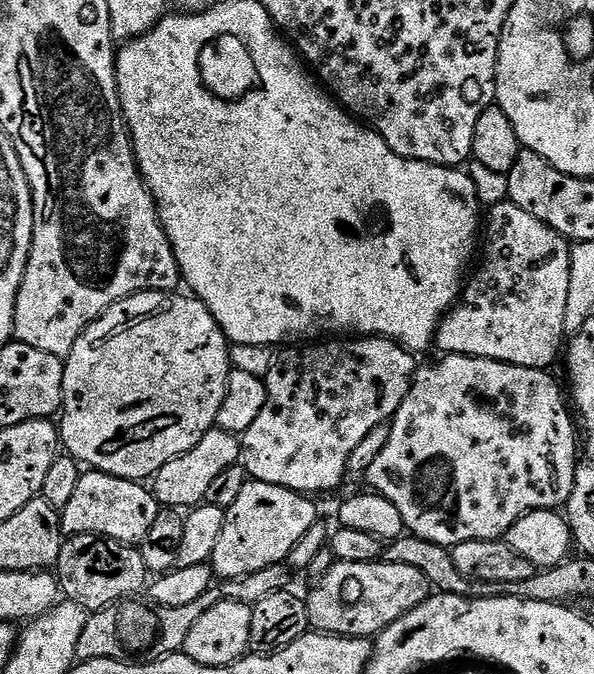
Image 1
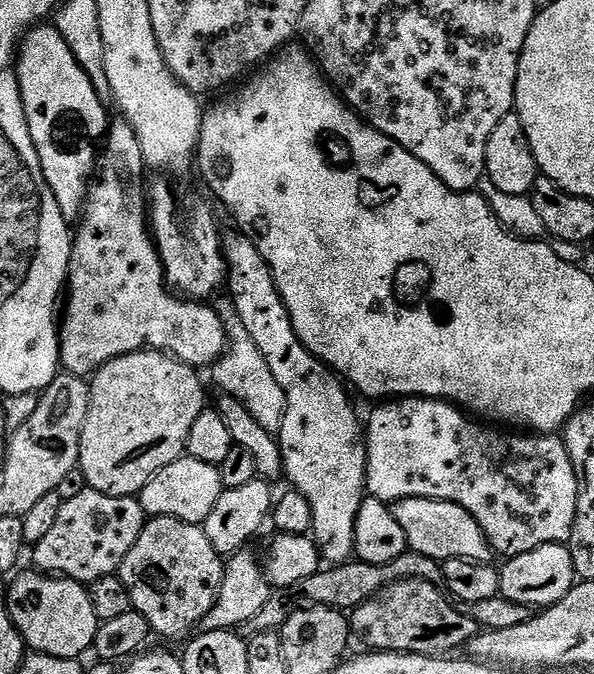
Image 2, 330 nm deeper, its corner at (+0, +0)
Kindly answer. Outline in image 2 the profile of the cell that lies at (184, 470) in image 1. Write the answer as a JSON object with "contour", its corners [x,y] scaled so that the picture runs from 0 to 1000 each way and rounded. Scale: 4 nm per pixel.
{"contour":[[[311,674],[286,685],[286,691],[266,697],[266,703],[259,703],[253,715],[246,715],[246,721],[232,733],[232,740],[244,767],[278,766],[300,769],[315,777],[342,779],[343,772],[354,769],[354,757],[367,751],[367,739],[377,726],[365,690],[333,685],[333,680]]]}

